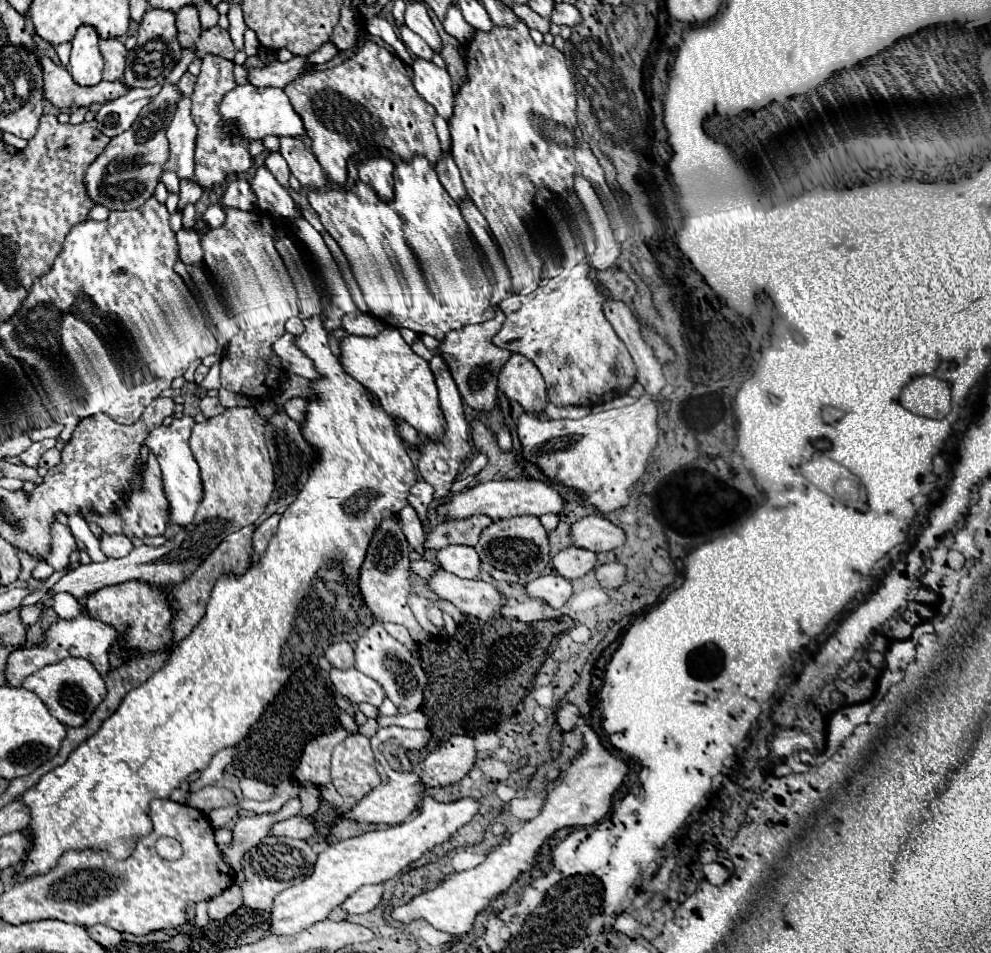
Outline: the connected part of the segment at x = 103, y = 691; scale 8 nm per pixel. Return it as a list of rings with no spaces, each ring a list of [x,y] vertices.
[[[67,658],[61,660],[59,664],[49,664],[41,670],[37,670],[35,674],[27,676],[23,680],[23,686],[27,690],[33,690],[43,704],[47,706],[47,710],[67,728],[79,728],[83,726],[91,714],[95,712],[95,708],[105,700],[107,696],[107,688],[103,678],[99,676],[99,672],[83,658]]]

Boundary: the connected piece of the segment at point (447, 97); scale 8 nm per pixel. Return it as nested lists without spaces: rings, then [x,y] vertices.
[[[413,60],[413,88],[419,92],[419,96],[435,108],[439,116],[445,120],[453,114],[453,88],[451,78],[445,68],[437,68],[433,62],[427,60]]]

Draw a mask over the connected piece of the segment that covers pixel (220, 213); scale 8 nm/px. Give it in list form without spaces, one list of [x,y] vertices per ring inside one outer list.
[[[219,204],[209,206],[209,208],[205,210],[203,218],[207,220],[209,228],[219,228],[219,226],[223,226],[223,224],[225,224],[225,210],[223,210]]]

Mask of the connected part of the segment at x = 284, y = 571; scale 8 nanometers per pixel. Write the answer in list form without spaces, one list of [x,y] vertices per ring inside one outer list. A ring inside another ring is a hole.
[[[315,314],[307,320],[303,320],[305,324],[305,332],[301,336],[295,338],[295,344],[297,348],[309,358],[313,360],[315,364],[315,370],[319,372],[319,380],[311,380],[311,396],[307,396],[307,410],[305,410],[305,420],[301,422],[301,434],[305,438],[305,442],[317,450],[317,458],[315,462],[311,464],[309,468],[309,478],[307,478],[307,484],[303,486],[303,490],[299,492],[297,500],[293,504],[289,504],[289,508],[281,514],[281,522],[279,522],[279,528],[277,532],[273,534],[263,558],[257,562],[257,564],[251,564],[249,570],[243,574],[243,576],[221,576],[211,592],[211,598],[207,602],[207,612],[203,616],[203,620],[193,628],[191,636],[183,638],[177,648],[173,650],[173,654],[169,656],[167,664],[155,672],[143,686],[131,690],[121,706],[117,708],[115,714],[111,714],[103,724],[101,728],[97,730],[97,734],[93,734],[89,740],[85,740],[83,744],[79,744],[67,758],[65,764],[53,768],[51,772],[47,772],[35,786],[31,786],[19,800],[23,804],[27,804],[27,808],[31,810],[31,822],[25,826],[25,836],[29,840],[29,846],[27,846],[27,852],[25,852],[25,858],[23,858],[23,868],[13,876],[15,884],[23,884],[25,880],[33,878],[33,876],[43,876],[47,872],[51,872],[55,868],[55,864],[59,862],[59,856],[63,856],[63,852],[67,850],[107,850],[115,860],[125,860],[127,856],[131,856],[131,852],[135,850],[135,844],[139,838],[143,836],[149,836],[151,832],[151,818],[149,818],[149,804],[151,800],[157,800],[157,798],[169,798],[173,790],[179,788],[179,784],[183,780],[187,780],[191,776],[191,772],[203,772],[213,754],[223,750],[223,748],[229,748],[229,746],[235,746],[239,744],[249,728],[259,720],[259,716],[263,714],[265,706],[275,698],[275,694],[279,692],[279,688],[289,680],[291,672],[295,672],[297,668],[301,668],[303,664],[309,664],[313,662],[317,656],[321,656],[331,644],[335,642],[349,642],[353,644],[373,622],[373,614],[367,610],[367,606],[363,604],[361,600],[361,594],[359,594],[359,586],[357,586],[357,576],[359,576],[359,566],[363,564],[363,558],[365,558],[365,552],[367,552],[367,546],[371,542],[371,536],[375,532],[375,528],[381,524],[383,518],[391,518],[391,516],[397,516],[401,512],[401,508],[405,508],[409,502],[407,502],[407,496],[409,496],[409,490],[411,486],[417,482],[417,472],[415,472],[415,466],[407,454],[407,448],[401,440],[401,436],[397,434],[397,428],[391,420],[391,416],[387,412],[383,412],[381,406],[377,406],[375,402],[371,402],[367,390],[357,382],[353,380],[351,376],[347,376],[337,360],[337,356],[331,352],[331,346],[329,346],[329,332],[325,330],[323,322],[327,320],[325,314]]]

